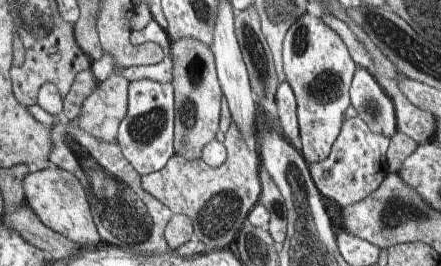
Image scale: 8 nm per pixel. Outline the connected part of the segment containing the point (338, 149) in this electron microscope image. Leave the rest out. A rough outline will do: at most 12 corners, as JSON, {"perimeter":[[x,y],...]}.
{"perimeter":[[345,120],[329,156],[308,164],[341,209],[389,174],[389,137]]}

